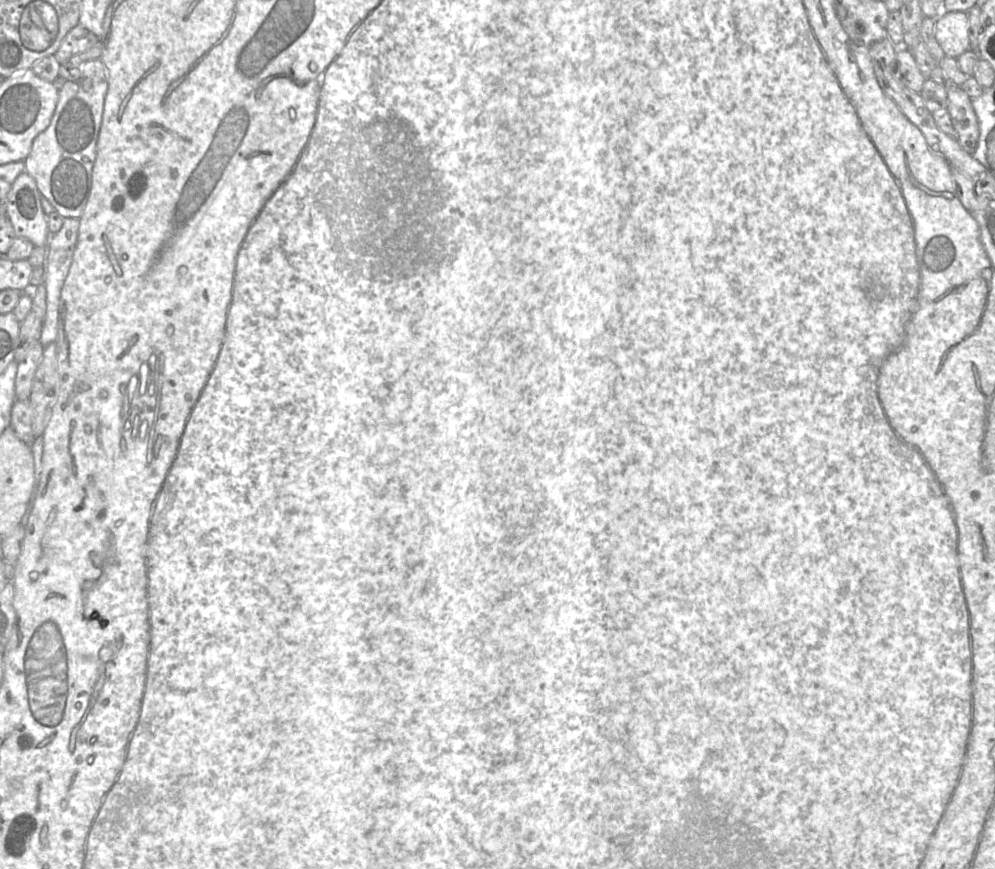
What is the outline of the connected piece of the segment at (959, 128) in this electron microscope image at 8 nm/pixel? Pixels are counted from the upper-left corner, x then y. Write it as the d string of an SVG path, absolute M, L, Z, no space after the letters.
M945 83L943 85L947 91L947 111L953 123L956 140L972 156L979 139L979 124L973 109L972 100L963 92L961 87L946 87Z

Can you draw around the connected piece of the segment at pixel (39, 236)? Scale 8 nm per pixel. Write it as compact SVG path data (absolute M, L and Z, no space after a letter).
M24 172L11 184L7 199L5 217L13 226L16 237L28 239L34 247L46 247L49 239L41 196L35 180Z

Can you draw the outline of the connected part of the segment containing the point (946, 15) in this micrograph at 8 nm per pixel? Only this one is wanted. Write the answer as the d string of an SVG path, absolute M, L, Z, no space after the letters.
M945 12L937 17L934 35L945 56L958 58L970 48L967 12Z

